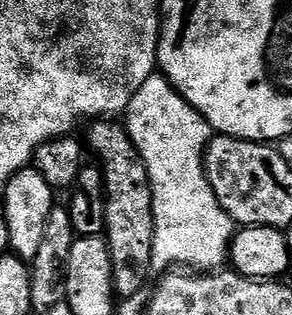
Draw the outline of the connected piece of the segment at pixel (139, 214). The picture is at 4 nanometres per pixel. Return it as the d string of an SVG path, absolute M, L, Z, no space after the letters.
M95 119L85 136L86 144L96 153L103 170L103 184L107 186L107 228L105 240L111 249L111 276L115 279L115 291L120 298L128 299L140 292L152 272L151 256L155 238L153 219L153 195L146 163L130 135L115 119Z

